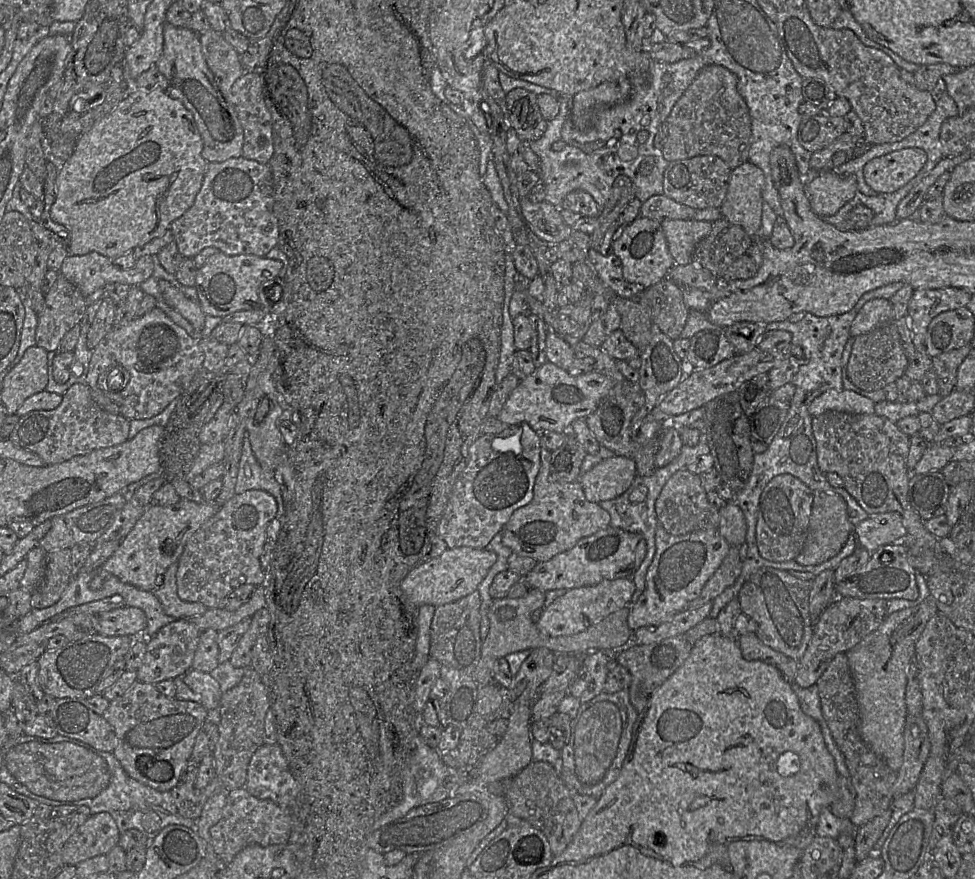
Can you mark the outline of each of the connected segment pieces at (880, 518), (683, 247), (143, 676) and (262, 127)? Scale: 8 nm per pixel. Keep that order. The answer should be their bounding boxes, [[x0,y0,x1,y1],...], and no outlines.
[[854,512,907,553],[661,219,712,265],[136,618,201,684],[226,72,274,165]]

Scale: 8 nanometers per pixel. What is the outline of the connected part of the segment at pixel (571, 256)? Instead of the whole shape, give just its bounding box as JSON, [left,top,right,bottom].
[546,231,590,264]

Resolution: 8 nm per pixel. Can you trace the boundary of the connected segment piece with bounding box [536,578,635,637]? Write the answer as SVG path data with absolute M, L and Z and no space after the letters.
M631 578L603 580L595 586L567 590L563 596L542 610L536 626L542 633L552 637L581 633L598 624L610 614L629 607L634 592L635 584Z

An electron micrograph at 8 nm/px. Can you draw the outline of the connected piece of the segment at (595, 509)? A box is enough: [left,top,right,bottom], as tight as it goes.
[502,450,610,562]

